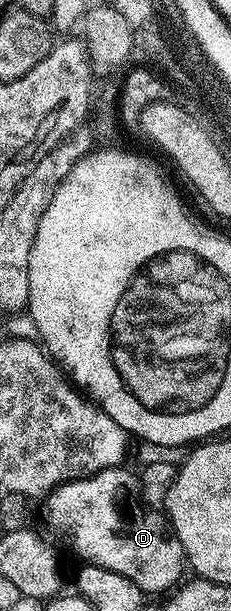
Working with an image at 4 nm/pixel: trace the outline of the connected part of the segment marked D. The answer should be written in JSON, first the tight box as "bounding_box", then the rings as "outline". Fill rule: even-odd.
{"bounding_box":[45,467,183,595],"outline":[[[126,467],[102,469],[91,477],[66,481],[45,498],[46,513],[52,524],[66,529],[75,551],[89,564],[108,567],[108,571],[132,579],[146,595],[173,590],[183,580],[182,544],[159,510],[126,497],[133,481],[135,484],[135,474],[133,477]]]}

